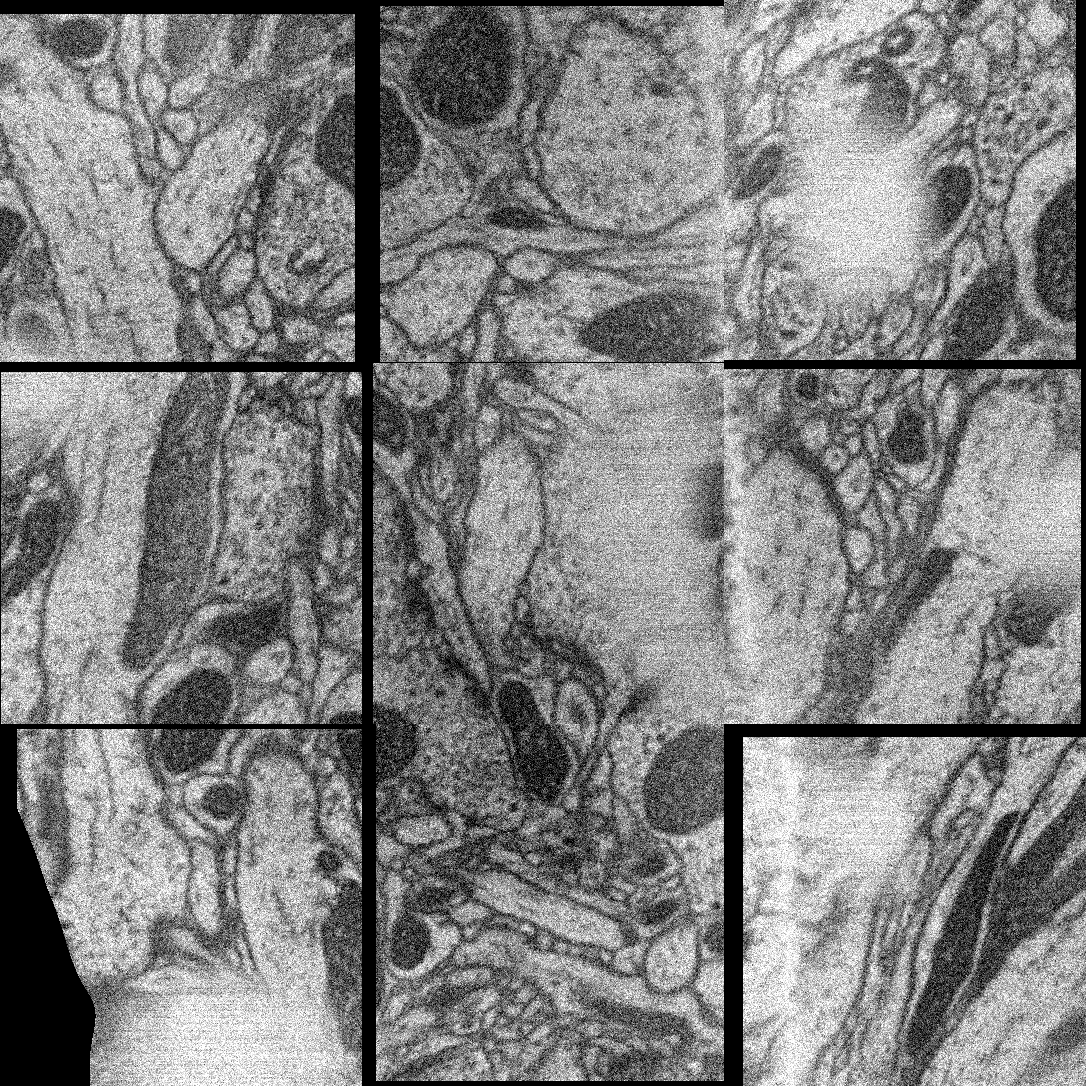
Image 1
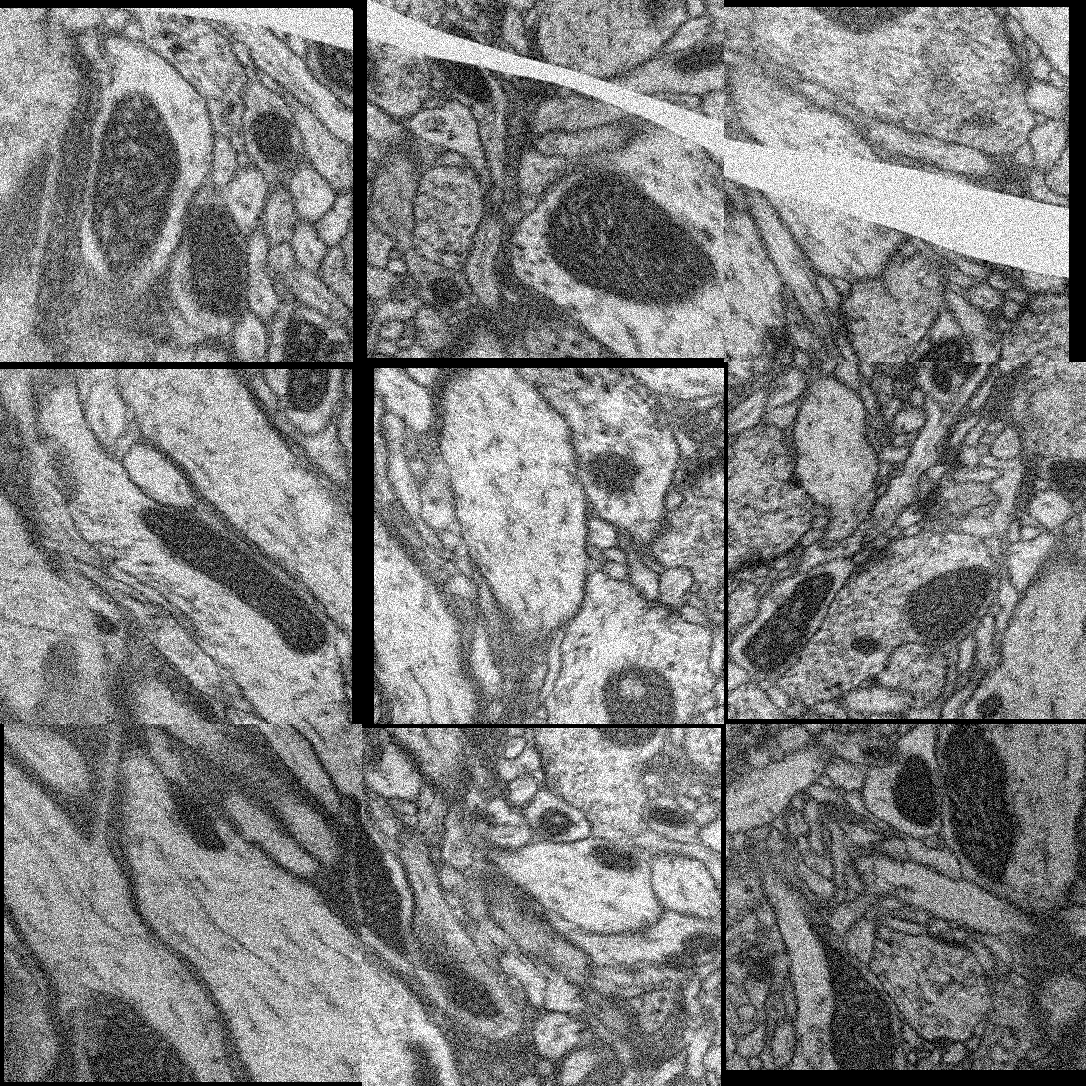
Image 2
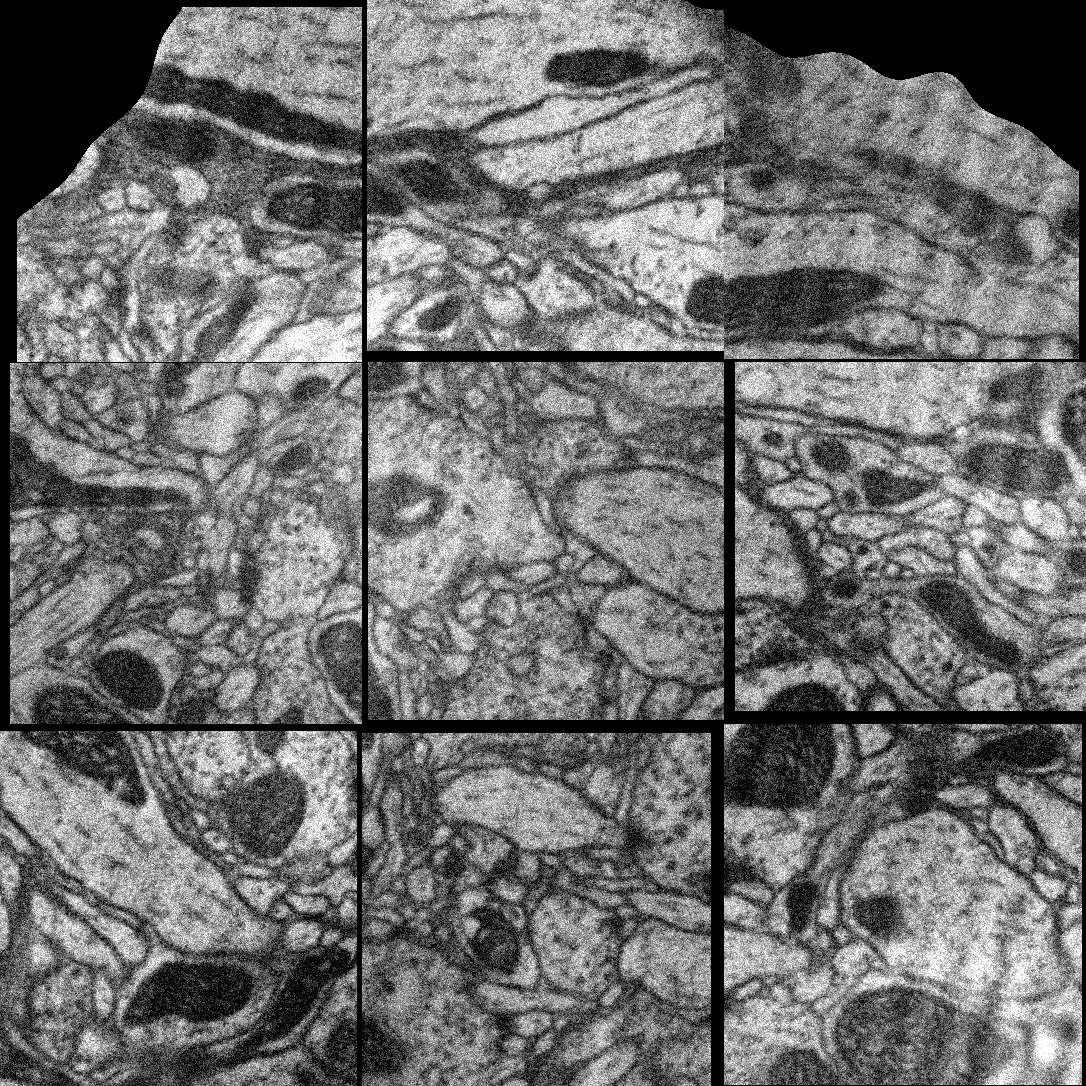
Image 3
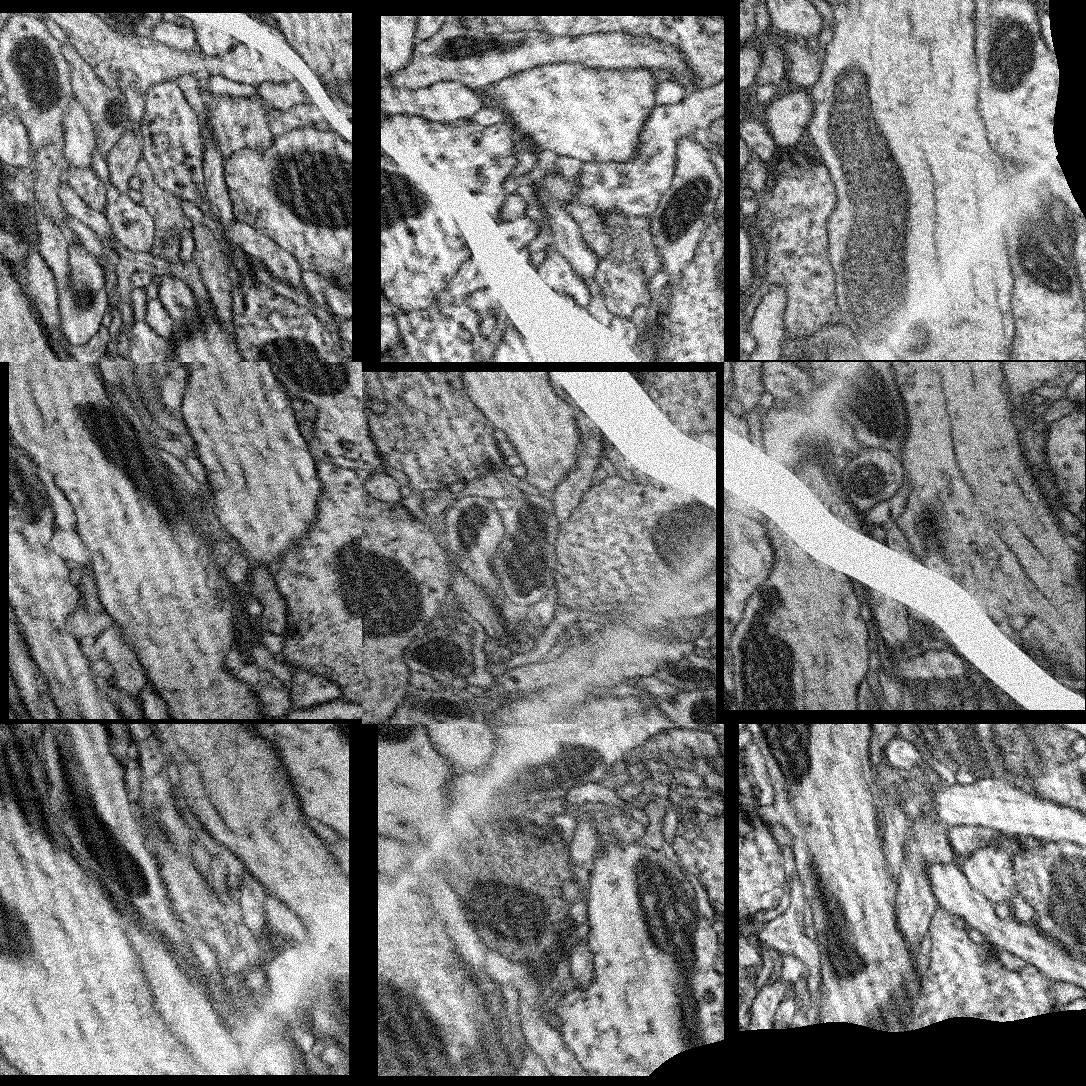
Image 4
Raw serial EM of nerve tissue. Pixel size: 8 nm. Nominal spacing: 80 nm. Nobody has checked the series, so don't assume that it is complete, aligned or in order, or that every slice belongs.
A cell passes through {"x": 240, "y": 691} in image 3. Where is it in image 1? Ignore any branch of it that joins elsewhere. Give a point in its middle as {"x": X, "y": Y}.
{"x": 422, "y": 831}

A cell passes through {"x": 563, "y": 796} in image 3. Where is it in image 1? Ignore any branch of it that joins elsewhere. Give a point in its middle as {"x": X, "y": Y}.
{"x": 508, "y": 518}

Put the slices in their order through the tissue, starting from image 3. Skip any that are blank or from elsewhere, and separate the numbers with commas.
3, 2, 1, 4

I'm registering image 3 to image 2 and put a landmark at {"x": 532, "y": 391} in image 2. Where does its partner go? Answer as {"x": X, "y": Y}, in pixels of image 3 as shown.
{"x": 746, "y": 586}

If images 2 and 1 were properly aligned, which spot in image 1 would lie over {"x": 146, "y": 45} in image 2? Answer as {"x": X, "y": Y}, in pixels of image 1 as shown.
{"x": 1069, "y": 118}

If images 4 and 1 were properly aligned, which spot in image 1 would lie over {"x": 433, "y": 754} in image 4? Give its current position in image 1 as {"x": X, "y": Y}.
{"x": 693, "y": 972}

